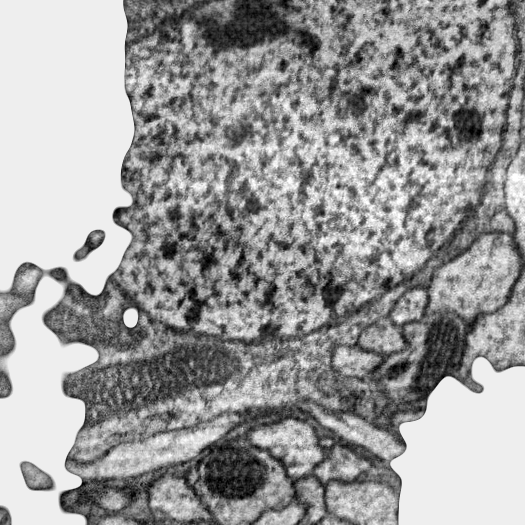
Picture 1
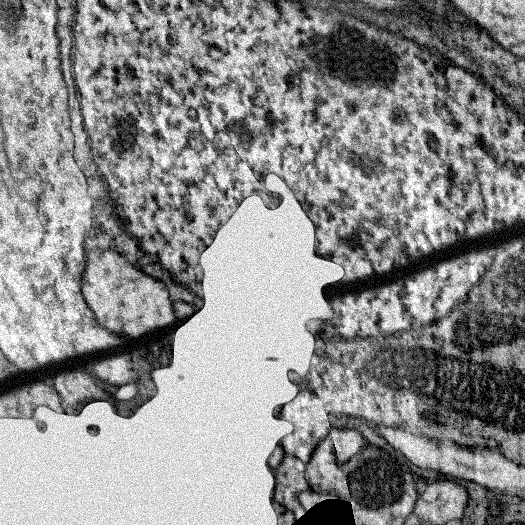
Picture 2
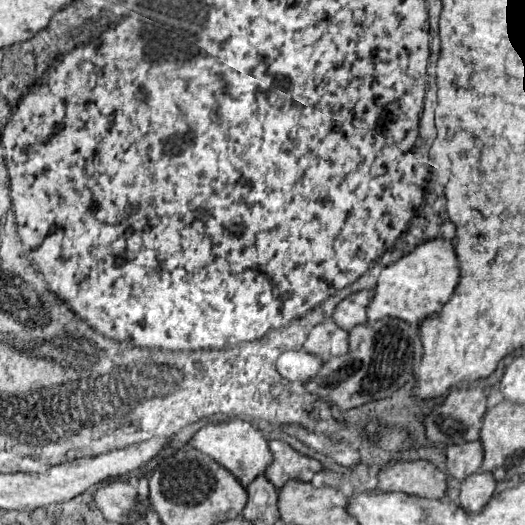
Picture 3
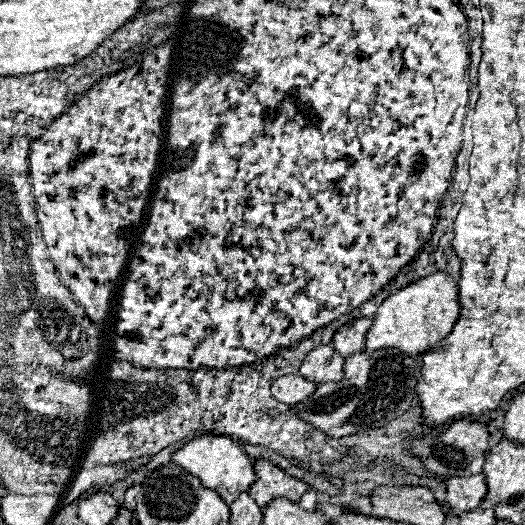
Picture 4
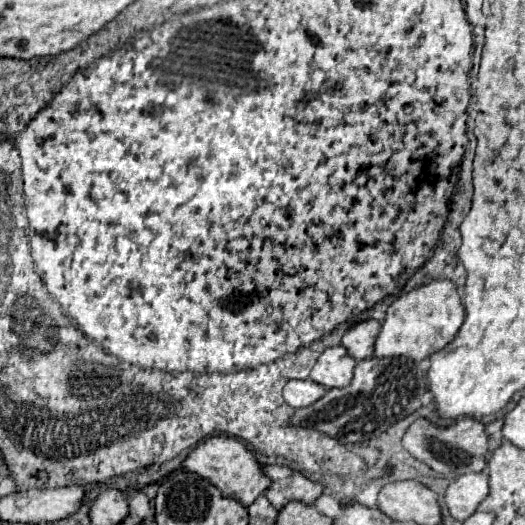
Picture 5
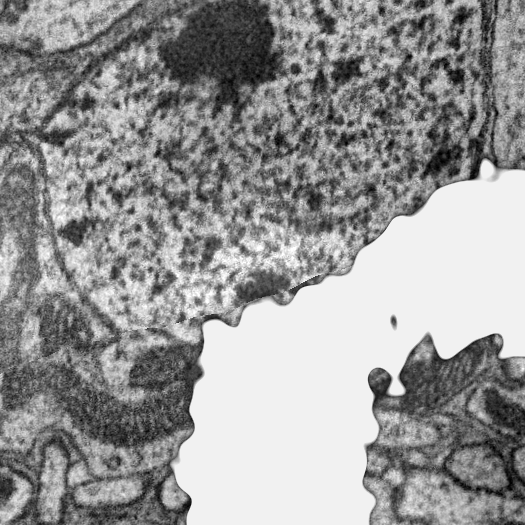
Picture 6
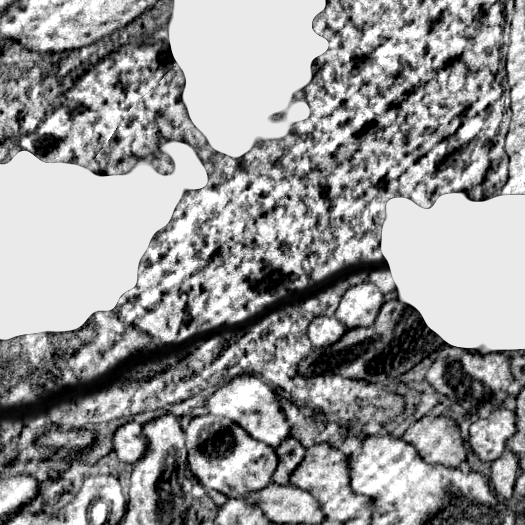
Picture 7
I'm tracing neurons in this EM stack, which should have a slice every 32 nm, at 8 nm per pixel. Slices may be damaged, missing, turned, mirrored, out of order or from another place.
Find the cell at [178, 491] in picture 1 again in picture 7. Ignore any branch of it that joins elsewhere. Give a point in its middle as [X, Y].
[129, 443]

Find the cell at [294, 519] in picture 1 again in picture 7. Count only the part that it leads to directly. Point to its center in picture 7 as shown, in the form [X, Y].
[236, 517]

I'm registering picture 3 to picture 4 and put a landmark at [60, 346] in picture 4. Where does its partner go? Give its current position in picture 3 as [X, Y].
[20, 319]

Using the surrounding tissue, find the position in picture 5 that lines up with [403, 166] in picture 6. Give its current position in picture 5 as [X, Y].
[381, 189]

